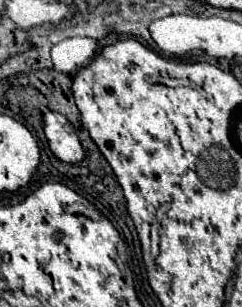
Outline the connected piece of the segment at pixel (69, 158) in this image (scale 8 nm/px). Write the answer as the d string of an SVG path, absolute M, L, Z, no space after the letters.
M47 111L43 115L43 131L53 155L65 163L79 163L83 159L83 147L69 119L61 113Z

